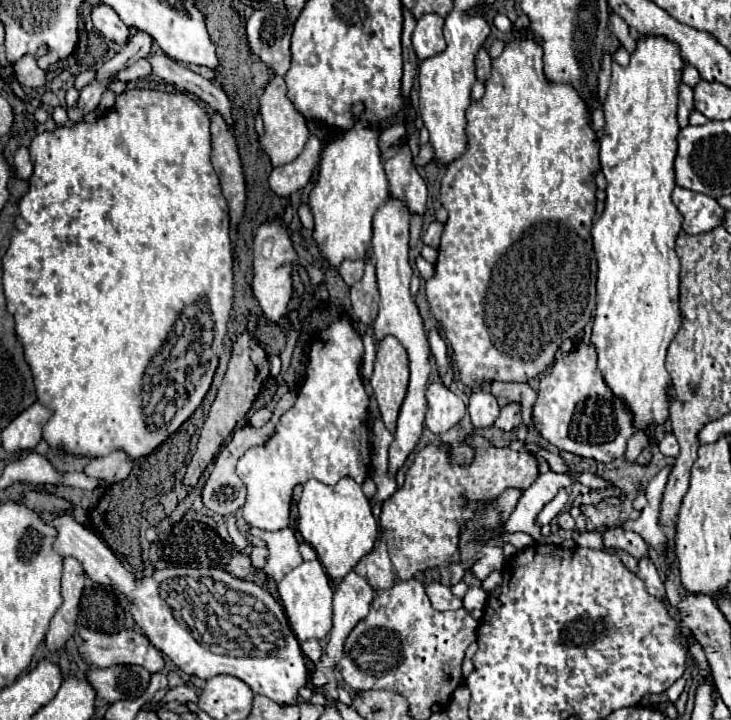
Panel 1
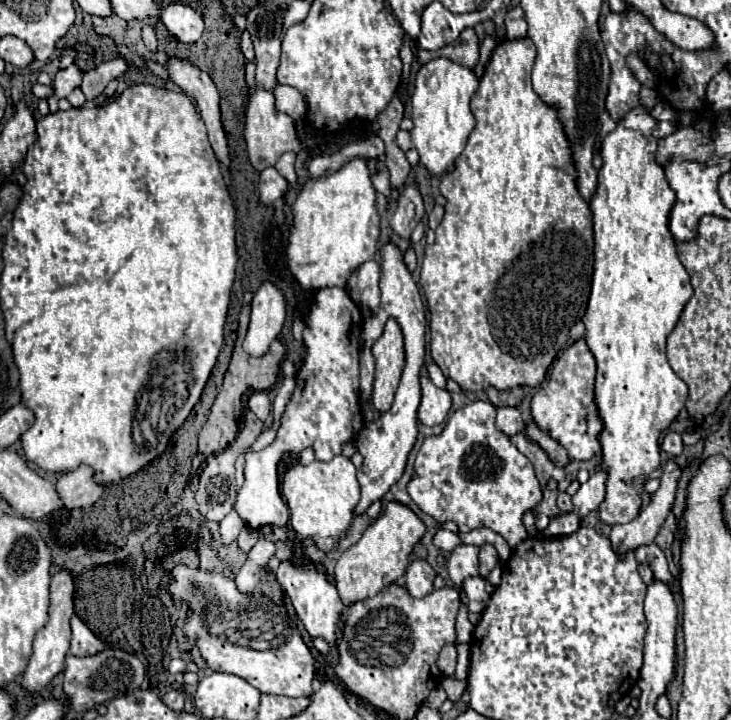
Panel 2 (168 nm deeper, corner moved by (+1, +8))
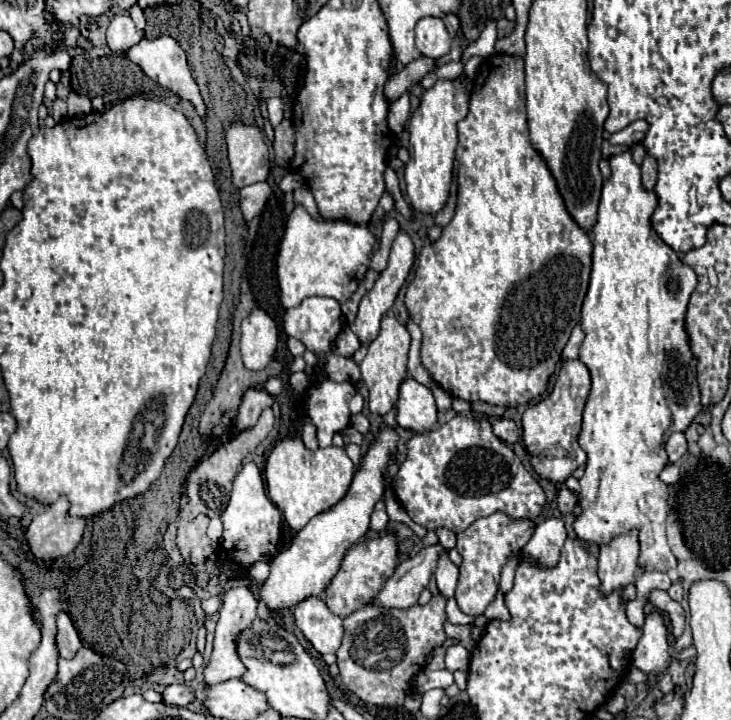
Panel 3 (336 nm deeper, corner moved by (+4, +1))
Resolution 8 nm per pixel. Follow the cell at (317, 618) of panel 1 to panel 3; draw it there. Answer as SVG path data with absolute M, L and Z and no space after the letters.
M308 598L300 602L294 608L294 618L296 626L318 654L330 654L338 650L344 636L342 618L332 614L320 598Z

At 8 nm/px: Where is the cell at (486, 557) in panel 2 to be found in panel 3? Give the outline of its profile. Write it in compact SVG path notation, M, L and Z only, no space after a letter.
M494 512L492 516L476 520L472 526L468 526L458 534L456 550L462 556L462 564L460 564L460 578L456 586L456 602L464 614L470 616L484 614L486 606L496 598L500 572L504 564L508 562L512 552L520 550L530 540L534 528L536 528L534 520L512 518L504 512Z

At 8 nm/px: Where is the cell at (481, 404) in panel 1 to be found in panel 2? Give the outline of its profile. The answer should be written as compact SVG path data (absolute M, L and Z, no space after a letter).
M473 401L451 413L445 429L439 437L427 437L415 459L415 479L407 485L411 499L439 523L455 521L461 533L489 527L499 533L511 549L517 547L527 531L523 529L523 513L533 509L541 501L541 485L535 479L533 465L525 455L509 443L509 437L501 433L495 425L495 407L489 401Z

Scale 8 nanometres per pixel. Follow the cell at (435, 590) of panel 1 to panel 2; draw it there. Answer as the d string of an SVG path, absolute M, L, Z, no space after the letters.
M413 561L407 567L407 579L405 579L405 587L409 589L409 593L413 597L425 597L429 593L433 593L433 581L435 581L437 573L435 569L427 563L427 561Z

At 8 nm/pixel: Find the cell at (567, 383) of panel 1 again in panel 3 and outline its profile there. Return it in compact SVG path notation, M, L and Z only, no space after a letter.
M570 360L562 364L556 376L554 390L536 406L528 406L522 416L524 424L524 446L530 454L530 464L534 472L554 484L566 482L572 472L586 462L586 452L578 444L578 434L582 426L582 410L590 392L590 372L580 360Z

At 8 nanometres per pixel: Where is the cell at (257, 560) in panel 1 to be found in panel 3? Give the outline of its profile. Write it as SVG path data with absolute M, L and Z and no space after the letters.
M244 584L240 586L232 586L224 592L224 604L220 608L220 618L216 622L216 632L214 632L214 642L212 642L212 656L204 668L204 680L206 686L214 686L232 678L242 678L246 672L246 666L240 662L238 652L236 652L236 638L240 636L240 632L248 630L252 626L252 620L256 618L256 608L258 608L258 600L252 594L250 588L246 588Z

